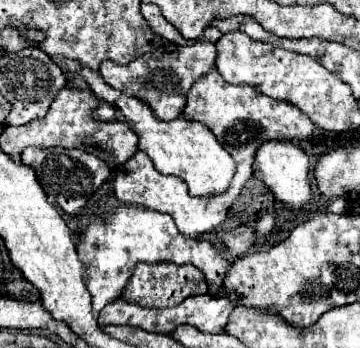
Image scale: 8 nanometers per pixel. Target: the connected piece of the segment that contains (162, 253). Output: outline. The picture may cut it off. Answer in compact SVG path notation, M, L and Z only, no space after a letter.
M120 206L112 208L100 216L94 216L86 230L80 234L78 242L78 256L88 264L88 292L92 294L92 308L96 314L110 304L112 300L120 298L124 286L128 284L132 270L136 268L138 262L146 264L160 264L160 262L170 262L170 264L192 264L206 276L208 292L212 296L226 296L230 298L232 304L240 304L240 296L236 292L226 290L224 278L228 270L232 268L232 262L228 262L220 250L206 240L190 240L178 234L174 220L168 214L154 212L150 208L142 206Z

